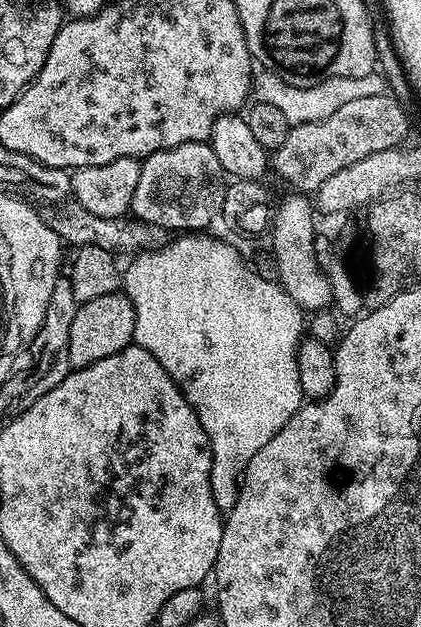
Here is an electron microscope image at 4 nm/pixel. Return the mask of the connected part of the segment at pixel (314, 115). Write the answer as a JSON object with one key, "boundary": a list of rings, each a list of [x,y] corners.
{"boundary":[[[255,70],[252,75],[252,95],[257,102],[267,103],[275,109],[281,109],[284,117],[288,117],[290,124],[315,123],[324,121],[324,117],[332,117],[336,109],[348,105],[348,101],[357,101],[360,97],[376,97],[387,94],[386,79],[381,73],[375,73],[368,77],[332,77],[320,81],[316,85],[301,87],[300,85],[288,85],[278,75],[277,71]]]}

